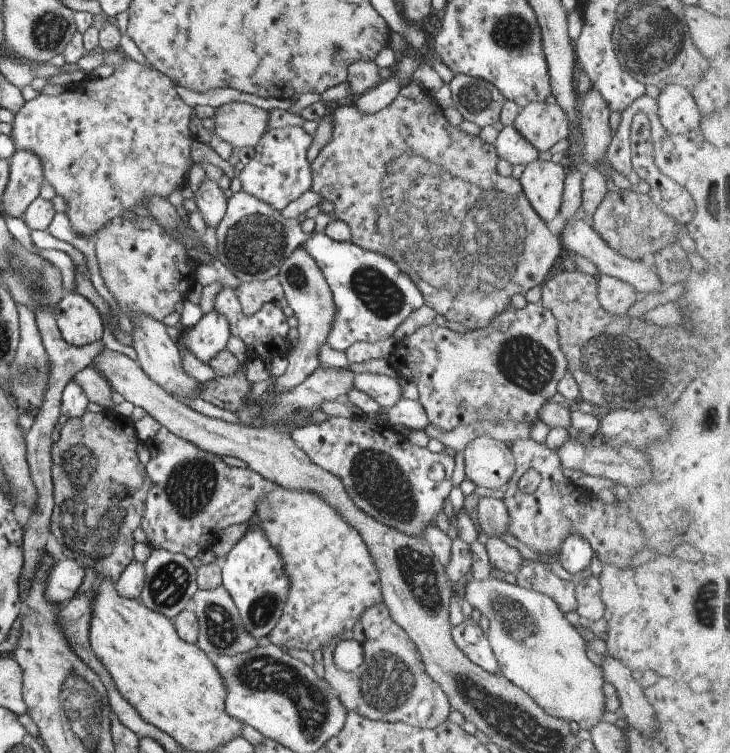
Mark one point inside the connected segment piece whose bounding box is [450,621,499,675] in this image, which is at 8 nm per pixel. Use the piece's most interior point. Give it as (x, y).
(468, 637)

